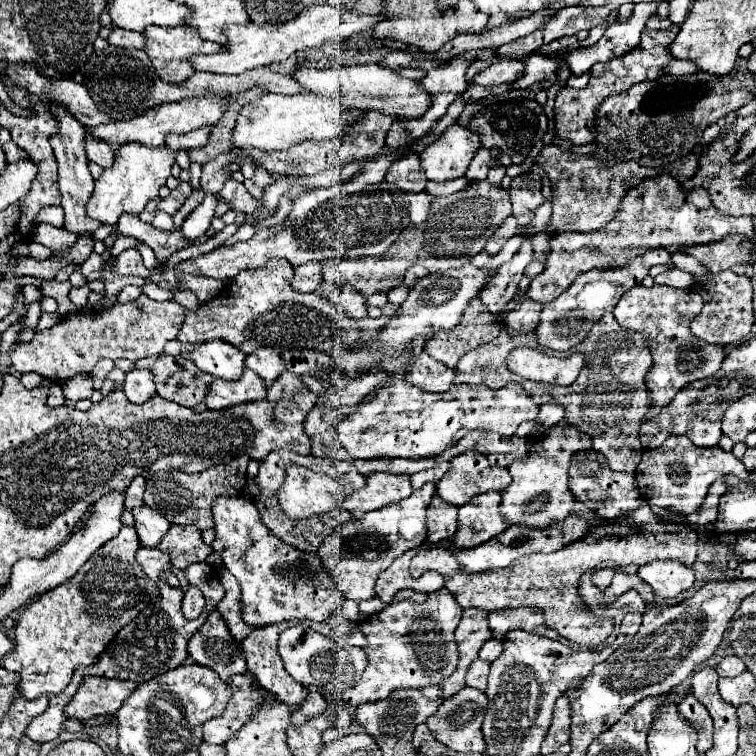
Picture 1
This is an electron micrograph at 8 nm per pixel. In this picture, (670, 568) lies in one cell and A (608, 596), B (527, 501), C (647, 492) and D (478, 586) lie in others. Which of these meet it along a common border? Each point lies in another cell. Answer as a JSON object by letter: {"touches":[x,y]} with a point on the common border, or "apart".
{"A":{"touches":[643,579]},"B":"apart","C":"apart","D":{"touches":[666,559]}}

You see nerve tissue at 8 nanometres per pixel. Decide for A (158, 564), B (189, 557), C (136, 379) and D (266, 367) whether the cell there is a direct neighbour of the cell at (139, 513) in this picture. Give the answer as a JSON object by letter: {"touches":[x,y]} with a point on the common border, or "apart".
{"A":{"touches":[149,546]},"B":{"touches":[164,535]},"C":"apart","D":"apart"}

